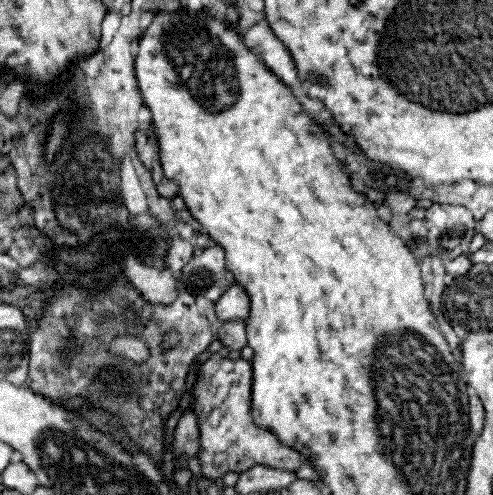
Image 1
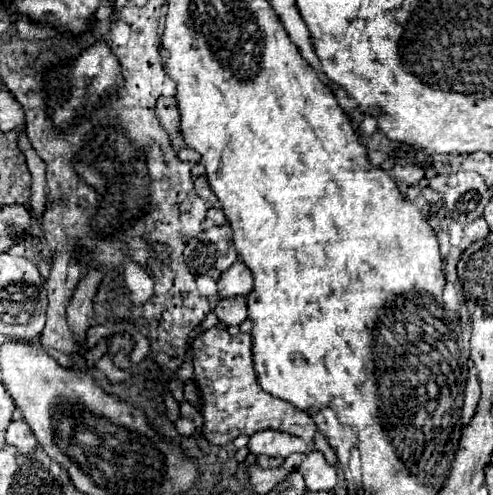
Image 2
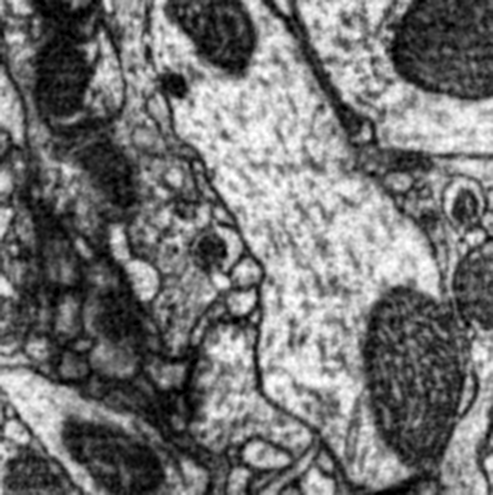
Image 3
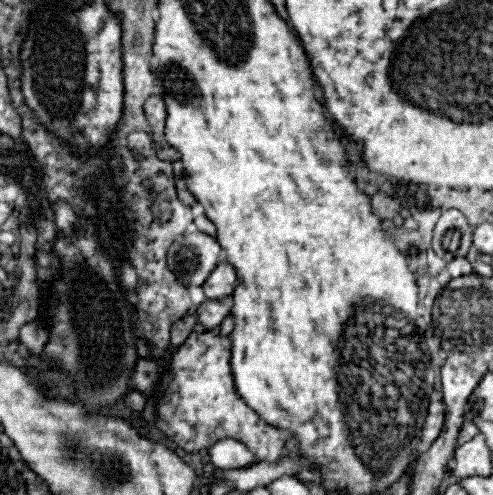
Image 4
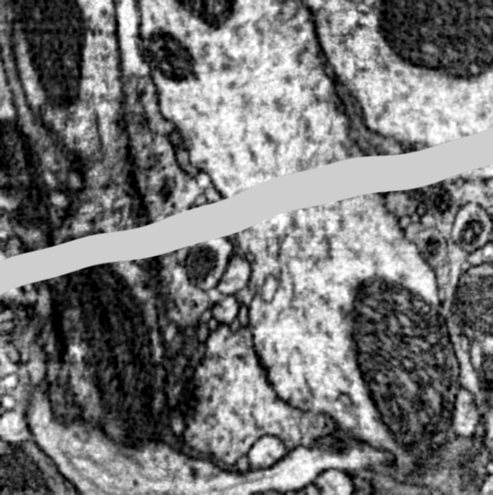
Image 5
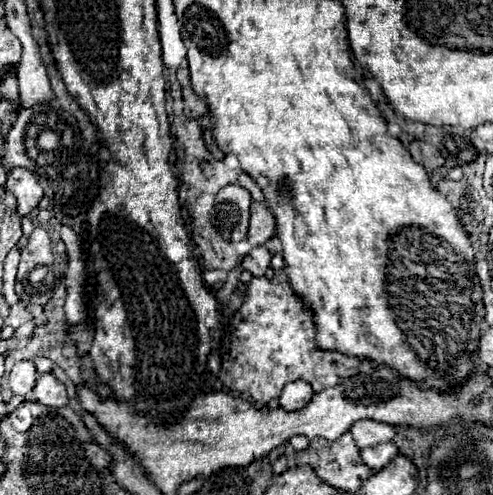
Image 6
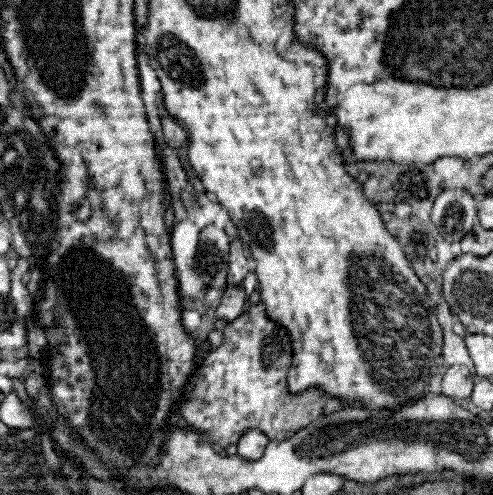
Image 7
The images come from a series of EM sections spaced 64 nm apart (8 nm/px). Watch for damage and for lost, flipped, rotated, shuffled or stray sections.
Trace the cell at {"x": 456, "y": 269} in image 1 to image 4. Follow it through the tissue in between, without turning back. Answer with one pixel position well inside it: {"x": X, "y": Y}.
{"x": 460, "y": 268}

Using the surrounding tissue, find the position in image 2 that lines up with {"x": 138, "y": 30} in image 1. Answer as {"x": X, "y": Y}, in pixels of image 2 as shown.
{"x": 171, "y": 2}

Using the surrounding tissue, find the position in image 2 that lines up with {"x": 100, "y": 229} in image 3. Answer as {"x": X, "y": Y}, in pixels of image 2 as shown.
{"x": 107, "y": 228}

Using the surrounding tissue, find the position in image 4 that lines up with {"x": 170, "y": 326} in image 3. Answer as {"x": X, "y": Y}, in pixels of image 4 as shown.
{"x": 146, "y": 333}

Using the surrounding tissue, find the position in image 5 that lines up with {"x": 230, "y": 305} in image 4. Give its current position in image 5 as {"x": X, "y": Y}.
{"x": 246, "y": 300}

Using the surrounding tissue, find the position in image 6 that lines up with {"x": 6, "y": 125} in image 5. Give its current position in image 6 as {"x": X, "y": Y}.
{"x": 51, "y": 111}

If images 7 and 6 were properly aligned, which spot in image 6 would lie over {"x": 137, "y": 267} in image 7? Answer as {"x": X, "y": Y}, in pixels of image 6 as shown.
{"x": 160, "y": 227}

